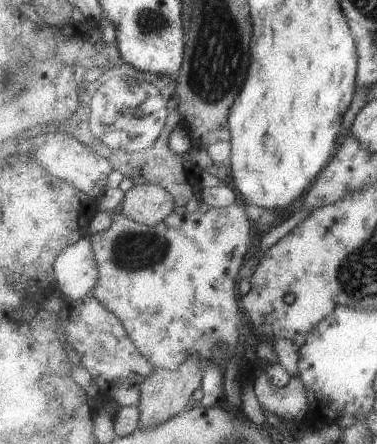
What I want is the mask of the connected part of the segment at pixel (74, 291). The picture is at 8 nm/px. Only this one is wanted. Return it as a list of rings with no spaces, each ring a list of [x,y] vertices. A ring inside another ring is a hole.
[[[90,233],[62,250],[54,262],[54,277],[58,289],[71,300],[93,293],[99,282],[99,263]]]

